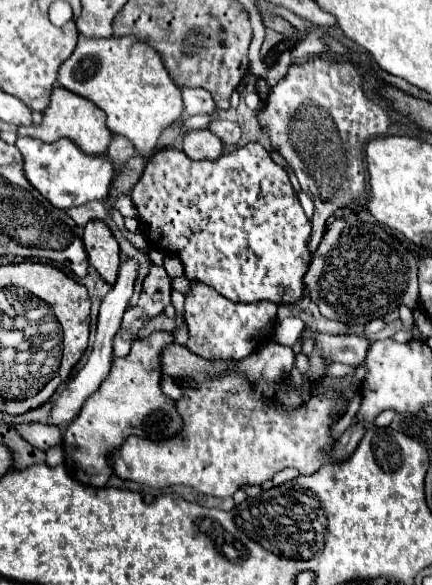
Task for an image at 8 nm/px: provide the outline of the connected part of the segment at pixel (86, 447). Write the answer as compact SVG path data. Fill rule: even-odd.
M154 333L146 339L136 339L126 357L114 359L102 387L90 395L78 417L64 431L64 465L72 477L86 485L104 487L110 477L96 477L96 471L108 469L106 455L118 449L126 437L136 435L150 441L168 441L182 431L182 417L176 409L176 401L166 397L160 389L160 357L168 345L174 345L172 333Z

